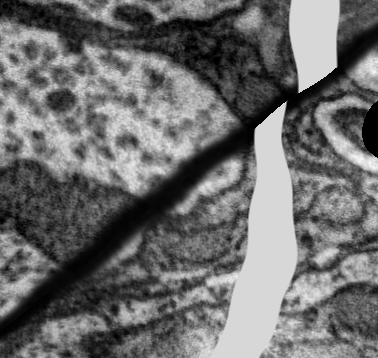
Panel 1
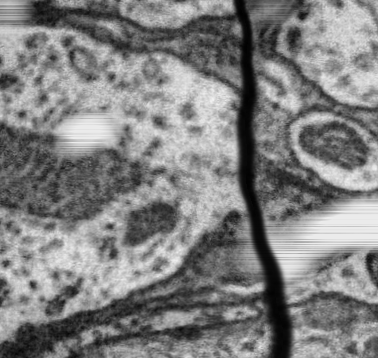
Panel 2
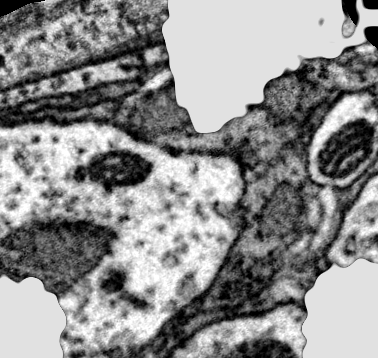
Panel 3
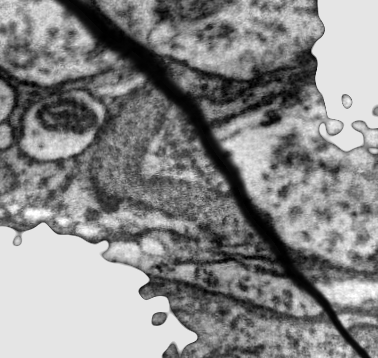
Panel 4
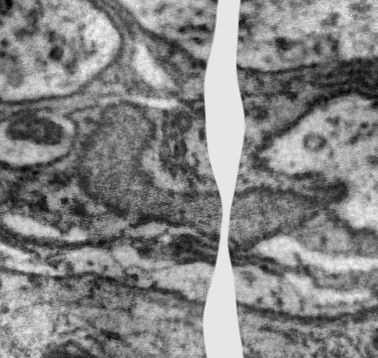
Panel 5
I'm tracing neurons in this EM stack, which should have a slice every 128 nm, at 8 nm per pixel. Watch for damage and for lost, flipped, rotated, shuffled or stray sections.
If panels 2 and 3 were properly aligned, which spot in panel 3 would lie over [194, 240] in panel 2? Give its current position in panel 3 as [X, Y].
[146, 130]

